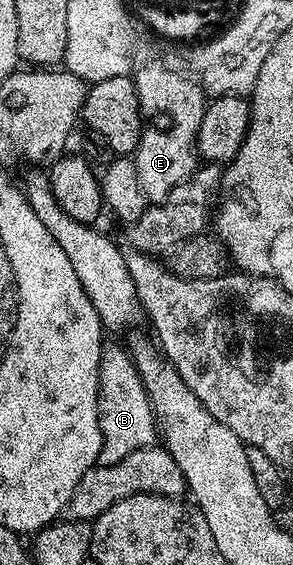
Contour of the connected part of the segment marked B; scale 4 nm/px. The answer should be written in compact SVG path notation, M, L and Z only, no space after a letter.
M105 346L100 358L98 417L104 449L100 452L99 462L104 465L118 463L138 449L153 446L158 439L156 414L152 412L152 403L148 400L136 364L133 363L131 354L123 346L120 347Z

